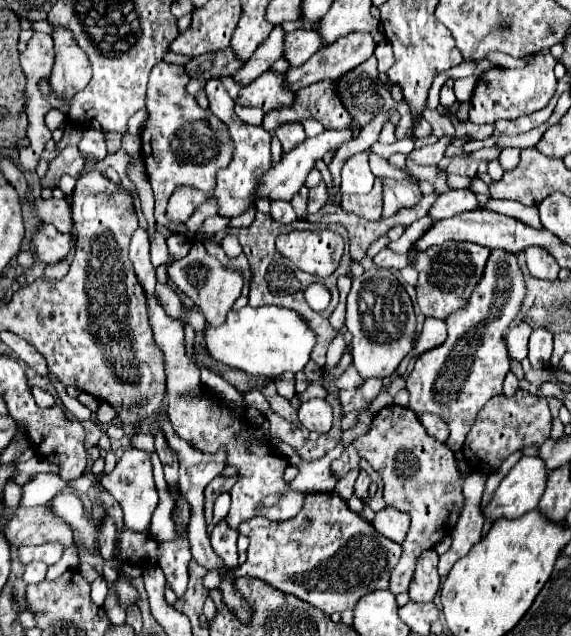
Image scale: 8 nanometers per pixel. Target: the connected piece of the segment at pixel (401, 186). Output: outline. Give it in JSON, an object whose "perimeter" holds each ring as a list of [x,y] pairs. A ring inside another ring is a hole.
{"perimeter":[[[384,181],[384,211],[382,217],[394,215],[402,207],[416,205],[422,199],[418,185],[408,181]]]}

